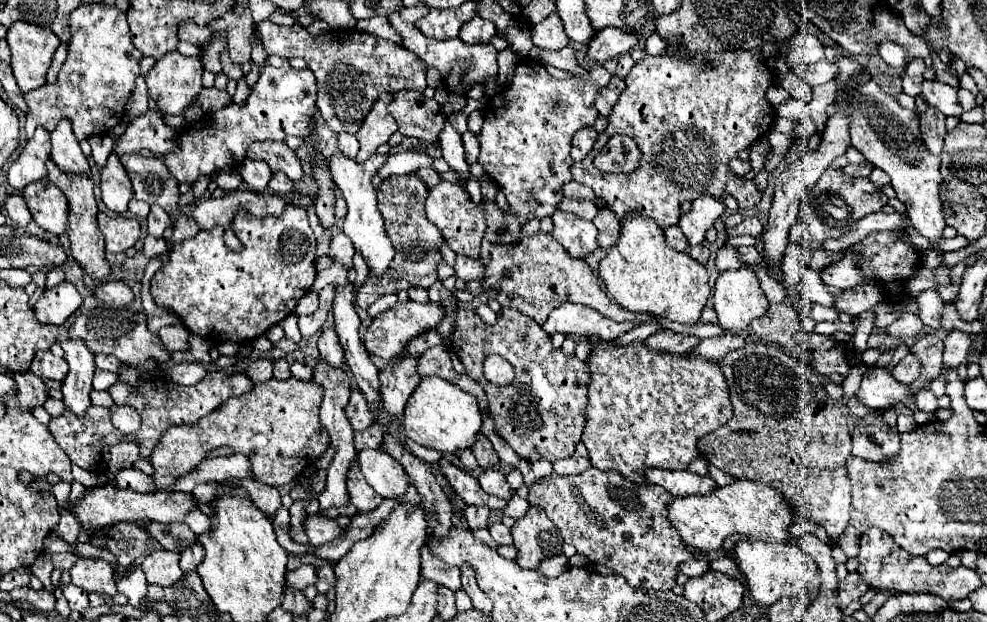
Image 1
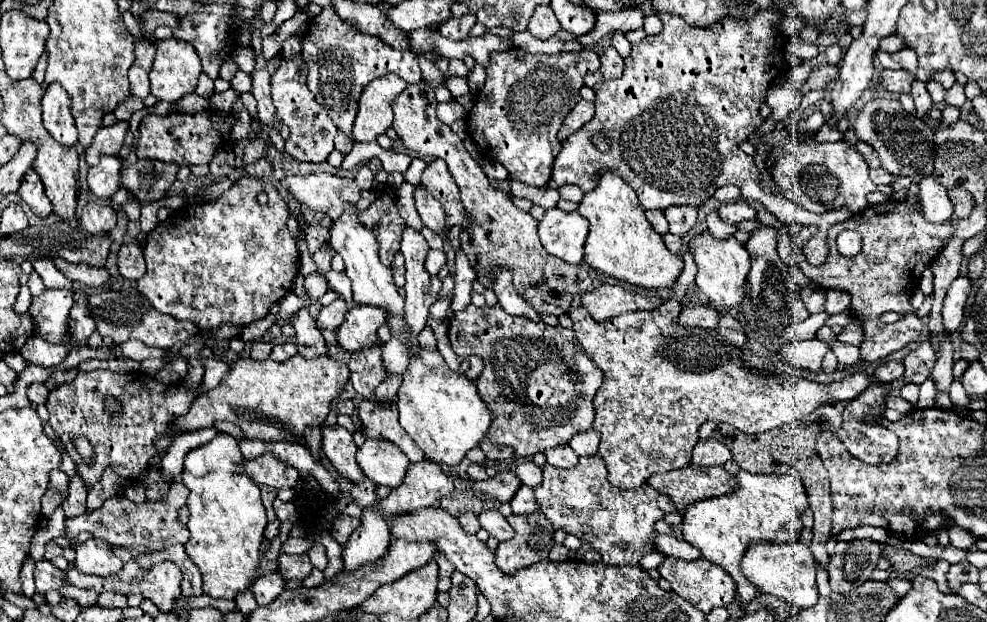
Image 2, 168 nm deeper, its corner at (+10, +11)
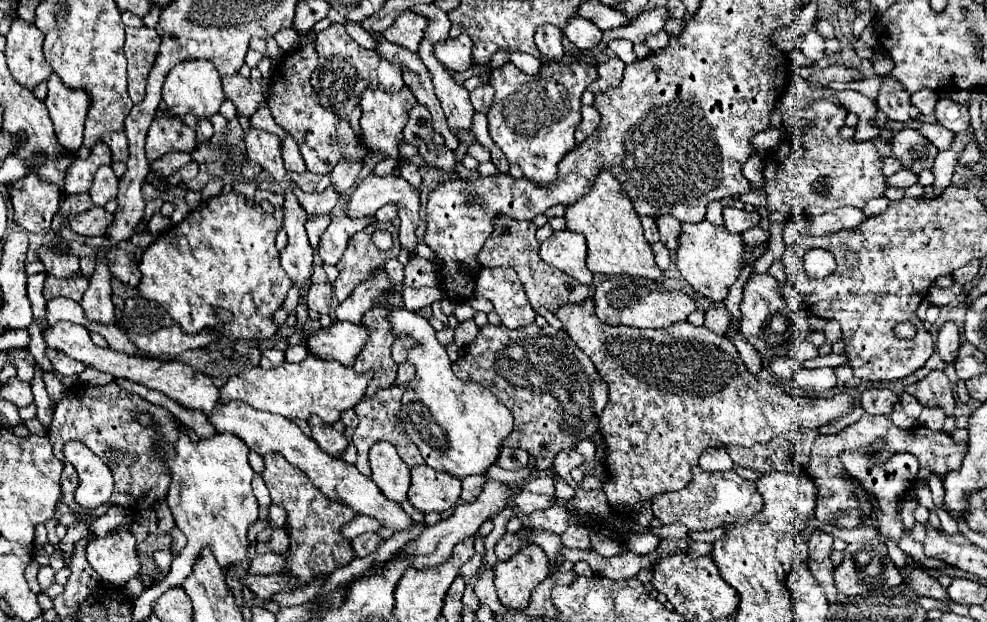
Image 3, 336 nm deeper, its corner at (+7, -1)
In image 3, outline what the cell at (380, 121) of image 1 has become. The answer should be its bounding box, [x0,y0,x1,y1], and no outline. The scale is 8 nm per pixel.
[360,86,416,158]

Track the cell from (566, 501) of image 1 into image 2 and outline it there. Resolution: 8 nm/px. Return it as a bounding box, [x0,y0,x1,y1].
[533,454,673,564]

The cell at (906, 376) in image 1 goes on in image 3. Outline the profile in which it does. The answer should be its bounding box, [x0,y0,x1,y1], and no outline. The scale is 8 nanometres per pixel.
[860,388,898,414]

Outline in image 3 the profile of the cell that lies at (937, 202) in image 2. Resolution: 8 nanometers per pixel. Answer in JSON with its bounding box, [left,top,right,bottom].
[932,132,970,196]

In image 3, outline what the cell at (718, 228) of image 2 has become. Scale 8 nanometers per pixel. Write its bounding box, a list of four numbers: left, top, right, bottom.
[706,202,722,226]

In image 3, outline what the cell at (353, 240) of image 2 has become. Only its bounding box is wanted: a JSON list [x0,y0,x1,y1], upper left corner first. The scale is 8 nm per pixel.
[374,288,512,480]

